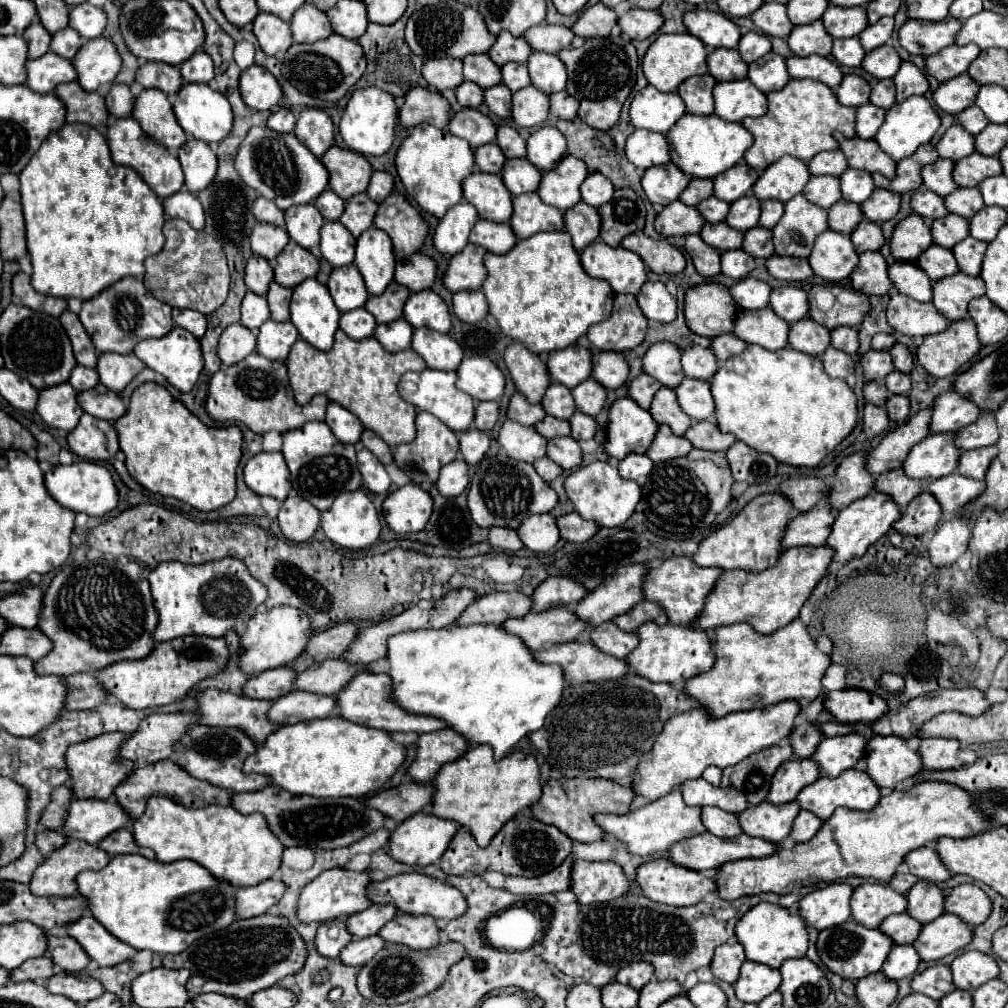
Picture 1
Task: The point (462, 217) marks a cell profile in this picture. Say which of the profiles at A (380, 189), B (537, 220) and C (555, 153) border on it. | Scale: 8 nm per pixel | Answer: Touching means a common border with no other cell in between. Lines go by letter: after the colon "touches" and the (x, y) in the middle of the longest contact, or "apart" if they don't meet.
A: apart
B: apart
C: apart

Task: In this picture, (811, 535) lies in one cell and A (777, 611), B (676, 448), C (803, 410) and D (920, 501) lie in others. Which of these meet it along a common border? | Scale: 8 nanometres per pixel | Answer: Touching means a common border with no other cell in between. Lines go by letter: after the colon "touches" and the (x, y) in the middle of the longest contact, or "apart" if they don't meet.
A: touches (804, 545)
B: apart
C: apart
D: apart

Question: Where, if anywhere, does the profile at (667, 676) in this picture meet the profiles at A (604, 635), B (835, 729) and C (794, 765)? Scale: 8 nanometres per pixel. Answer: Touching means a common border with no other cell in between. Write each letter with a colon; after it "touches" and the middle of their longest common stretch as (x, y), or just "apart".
A: touches (635, 647)
B: apart
C: apart

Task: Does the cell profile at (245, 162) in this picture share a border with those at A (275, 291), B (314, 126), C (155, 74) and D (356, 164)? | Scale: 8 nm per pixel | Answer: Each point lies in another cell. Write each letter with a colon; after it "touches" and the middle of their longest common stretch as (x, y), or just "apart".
A: apart
B: touches (306, 146)
C: apart
D: touches (327, 170)

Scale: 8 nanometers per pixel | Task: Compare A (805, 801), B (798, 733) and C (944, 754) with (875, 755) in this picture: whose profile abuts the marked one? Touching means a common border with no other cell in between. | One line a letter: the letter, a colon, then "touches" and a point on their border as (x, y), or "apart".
A: touches (870, 778)
B: apart
C: touches (919, 757)

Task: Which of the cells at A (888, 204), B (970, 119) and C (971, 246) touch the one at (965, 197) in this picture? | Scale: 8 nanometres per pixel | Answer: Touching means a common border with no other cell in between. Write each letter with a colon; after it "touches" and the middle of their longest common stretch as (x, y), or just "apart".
A: apart
B: apart
C: apart

